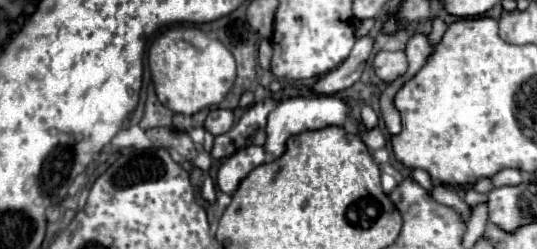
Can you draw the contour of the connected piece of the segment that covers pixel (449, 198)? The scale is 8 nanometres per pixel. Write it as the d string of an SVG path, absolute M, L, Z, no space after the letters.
M436 185L434 191L432 191L432 197L434 197L438 203L442 203L442 205L452 207L452 209L462 217L464 223L470 219L470 207L468 207L468 205L466 205L466 203L452 191L452 187Z

